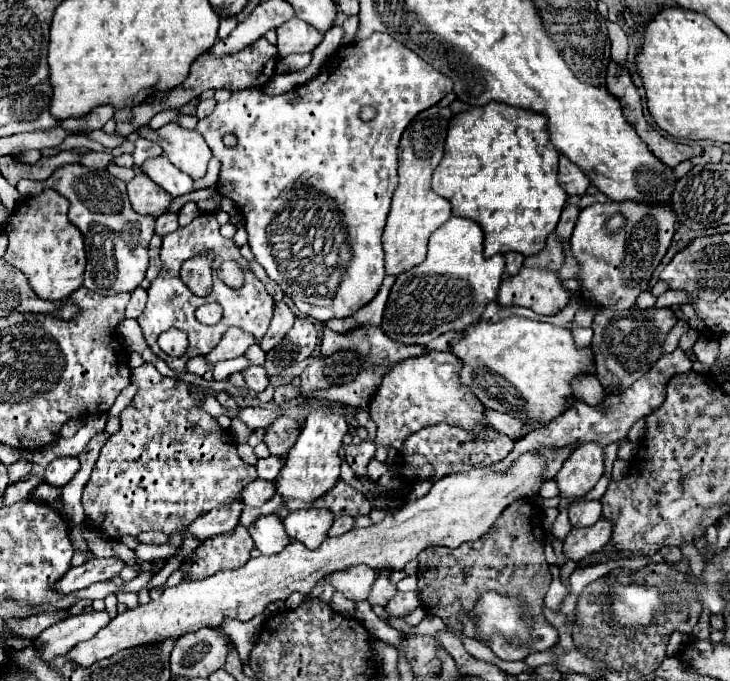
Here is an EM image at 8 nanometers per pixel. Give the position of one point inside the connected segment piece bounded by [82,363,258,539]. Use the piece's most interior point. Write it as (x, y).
(170, 462)

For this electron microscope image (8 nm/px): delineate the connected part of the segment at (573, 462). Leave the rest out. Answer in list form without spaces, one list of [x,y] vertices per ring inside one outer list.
[[[586,443],[572,451],[572,455],[564,461],[554,481],[558,483],[560,497],[574,499],[584,497],[598,483],[602,473],[602,447],[596,443]]]

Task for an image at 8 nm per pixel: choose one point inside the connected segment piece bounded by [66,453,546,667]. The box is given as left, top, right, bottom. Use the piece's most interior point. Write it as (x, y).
(462, 507)

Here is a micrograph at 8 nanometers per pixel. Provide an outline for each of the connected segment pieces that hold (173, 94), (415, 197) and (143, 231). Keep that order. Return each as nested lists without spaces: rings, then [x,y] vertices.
[[[264,37],[258,39],[254,45],[250,45],[248,49],[242,49],[236,55],[228,55],[228,57],[212,57],[210,53],[204,53],[202,57],[198,57],[192,63],[190,75],[186,77],[186,81],[178,87],[174,87],[168,95],[164,95],[162,99],[152,99],[152,103],[142,103],[138,107],[132,109],[132,117],[130,121],[118,121],[116,123],[116,133],[122,137],[128,137],[130,133],[138,131],[142,125],[146,125],[156,113],[164,111],[164,109],[180,109],[182,105],[186,105],[190,99],[200,97],[204,91],[208,89],[230,89],[230,91],[238,91],[238,89],[250,89],[250,87],[264,87],[272,75],[274,75],[274,67],[278,61],[278,51],[274,45],[270,45]]]
[[[430,107],[422,111],[404,131],[400,147],[398,147],[398,177],[400,183],[394,191],[392,209],[388,213],[386,227],[382,233],[382,245],[386,253],[386,273],[400,275],[426,259],[428,251],[428,237],[450,219],[450,203],[444,197],[438,197],[432,187],[430,179],[434,169],[438,167],[444,151],[444,139],[448,131],[448,123],[452,119],[452,111],[448,107]]]
[[[68,163],[58,167],[44,185],[56,189],[70,201],[68,219],[80,229],[88,257],[84,287],[100,295],[132,293],[148,269],[148,245],[154,235],[154,219],[138,215],[132,209],[126,197],[126,183],[110,175],[106,169],[98,171],[80,163]]]

